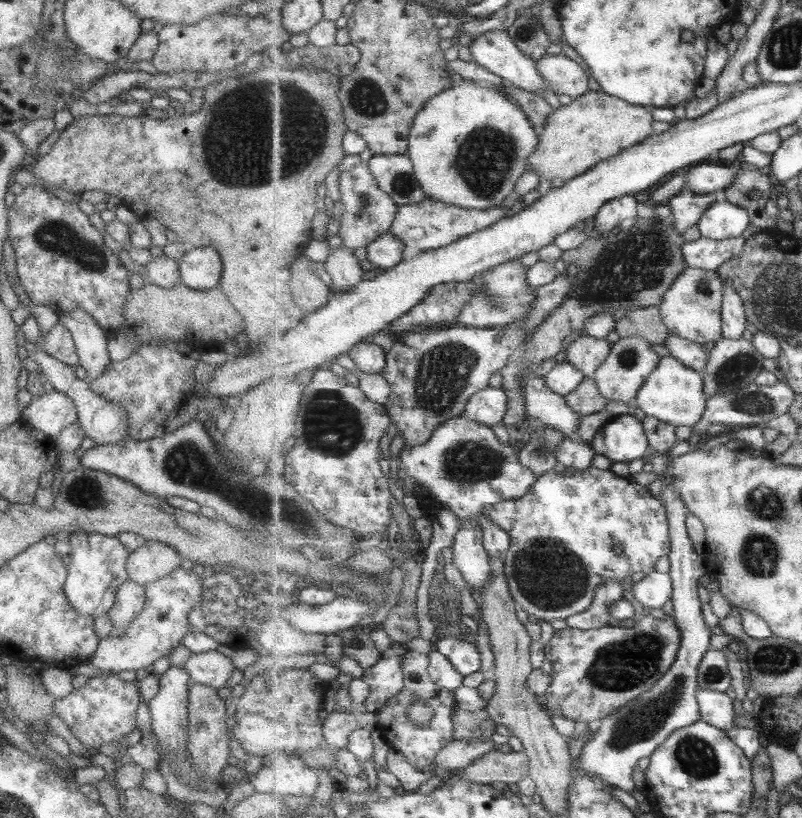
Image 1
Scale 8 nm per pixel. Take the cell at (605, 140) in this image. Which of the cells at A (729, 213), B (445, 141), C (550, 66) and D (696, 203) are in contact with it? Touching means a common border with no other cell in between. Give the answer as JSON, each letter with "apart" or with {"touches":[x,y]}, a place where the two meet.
{"A":"apart","B":{"touches":[534,151]},"C":{"touches":[580,95]},"D":"apart"}

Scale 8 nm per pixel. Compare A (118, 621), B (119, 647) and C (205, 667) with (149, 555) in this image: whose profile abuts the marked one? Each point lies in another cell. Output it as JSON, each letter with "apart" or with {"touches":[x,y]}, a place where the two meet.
{"A":{"touches":[135,583]},"B":{"touches":[162,576]},"C":"apart"}

